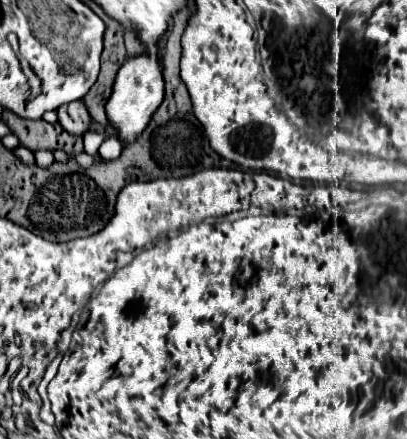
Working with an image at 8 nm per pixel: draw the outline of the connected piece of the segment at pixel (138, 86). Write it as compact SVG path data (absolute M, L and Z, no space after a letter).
M139 54L139 56L127 58L127 62L117 72L113 94L107 102L109 122L113 126L117 126L119 140L123 144L129 144L139 132L145 130L153 112L161 104L161 100L163 100L163 62L161 62L161 56Z

